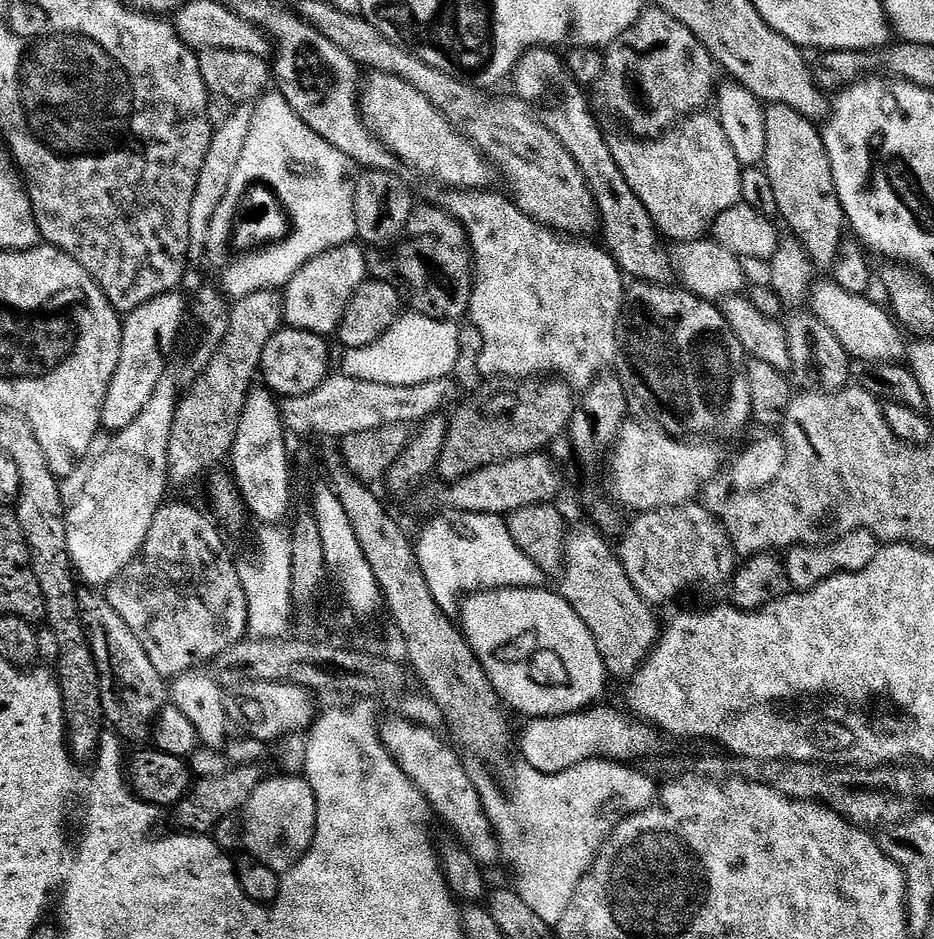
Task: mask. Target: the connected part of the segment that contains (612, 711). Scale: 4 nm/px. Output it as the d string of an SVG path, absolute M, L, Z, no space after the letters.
M593 706L568 716L537 716L529 719L520 736L520 756L533 772L553 776L575 764L603 758L609 762L640 762L657 755L661 735L651 724L616 708Z

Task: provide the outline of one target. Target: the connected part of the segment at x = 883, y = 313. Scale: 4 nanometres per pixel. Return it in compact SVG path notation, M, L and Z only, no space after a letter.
M817 283L810 292L810 311L819 318L842 342L852 360L865 360L871 364L900 362L906 356L905 341L900 341L898 325L887 307L879 308L867 295L856 295L842 290L842 286Z

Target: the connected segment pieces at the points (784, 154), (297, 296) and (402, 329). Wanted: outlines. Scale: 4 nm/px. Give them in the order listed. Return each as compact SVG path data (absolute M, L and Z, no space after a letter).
M781 104L767 105L764 108L764 121L766 150L762 167L770 178L770 186L774 186L774 202L778 202L779 219L788 223L792 231L789 233L804 248L817 269L831 269L840 252L846 221L834 186L821 129L798 110L790 110L790 106Z
M359 243L340 244L300 267L282 289L282 320L289 328L328 338L337 331L349 298L369 279L366 252Z
M405 311L397 316L382 336L370 346L347 349L343 354L343 375L350 378L362 378L366 382L382 382L386 386L418 386L422 382L434 382L453 375L456 363L460 360L460 328L452 324L451 319L435 320L423 316L421 312Z

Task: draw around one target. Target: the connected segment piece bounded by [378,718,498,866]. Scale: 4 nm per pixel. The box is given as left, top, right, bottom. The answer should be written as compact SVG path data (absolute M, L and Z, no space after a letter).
M401 718L386 721L384 728L382 724L379 729L378 735L384 749L392 755L392 761L408 775L409 782L424 795L424 801L432 809L435 819L441 820L457 836L455 839L459 847L471 854L481 866L497 863L498 845L492 824L484 813L481 793L476 793L471 778L460 766L459 758L455 756L457 753L431 732L432 730L427 727Z

